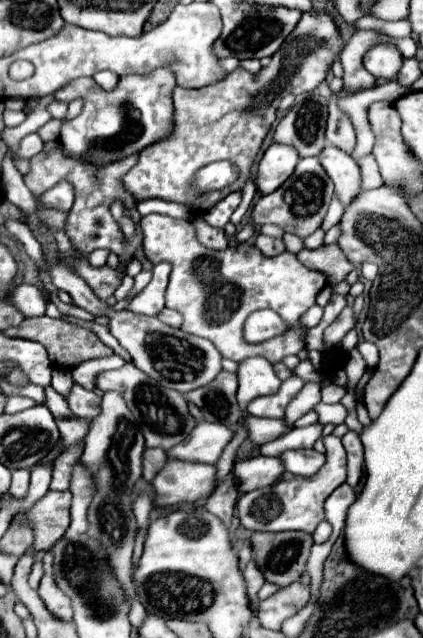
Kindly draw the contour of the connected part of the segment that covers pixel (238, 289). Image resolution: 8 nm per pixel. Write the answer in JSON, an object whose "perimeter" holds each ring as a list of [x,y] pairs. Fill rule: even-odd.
{"perimeter":[[[146,215],[140,219],[140,227],[142,227],[142,249],[148,261],[168,261],[172,265],[172,273],[170,273],[170,283],[166,289],[166,307],[168,309],[176,309],[184,315],[184,325],[182,331],[204,337],[208,341],[214,343],[214,347],[226,357],[232,359],[236,363],[260,355],[264,359],[268,359],[270,363],[278,363],[288,355],[298,355],[304,349],[304,339],[306,339],[306,327],[302,325],[300,317],[312,307],[316,305],[316,297],[318,293],[328,285],[328,277],[322,271],[314,271],[308,269],[300,263],[295,254],[284,251],[274,257],[264,257],[262,253],[258,253],[256,247],[252,245],[240,245],[240,247],[228,247],[224,251],[214,251],[204,247],[198,239],[196,239],[196,229],[192,221],[184,221],[184,219],[172,219],[166,215]],[[258,309],[272,309],[276,311],[284,325],[286,331],[282,335],[276,335],[268,341],[262,341],[258,345],[248,343],[242,335],[244,329],[244,321],[248,319],[250,313],[258,311]]]}

